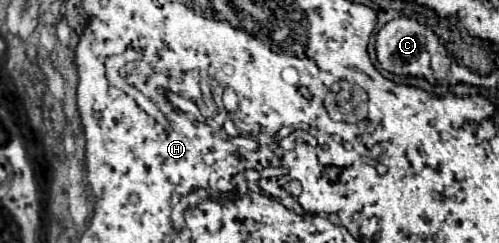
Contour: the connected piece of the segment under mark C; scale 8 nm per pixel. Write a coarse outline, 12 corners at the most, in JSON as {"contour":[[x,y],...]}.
{"contour":[[414,19],[388,21],[374,37],[392,75],[432,83],[430,59],[444,49]]}

